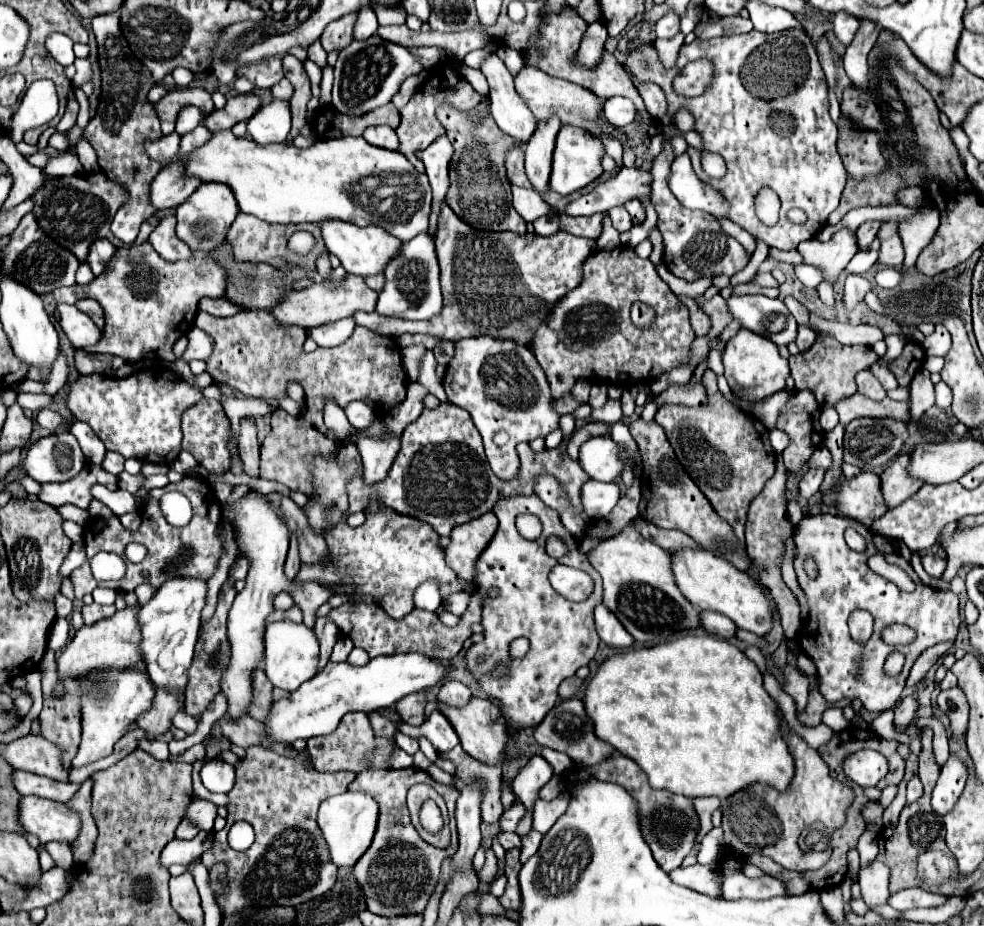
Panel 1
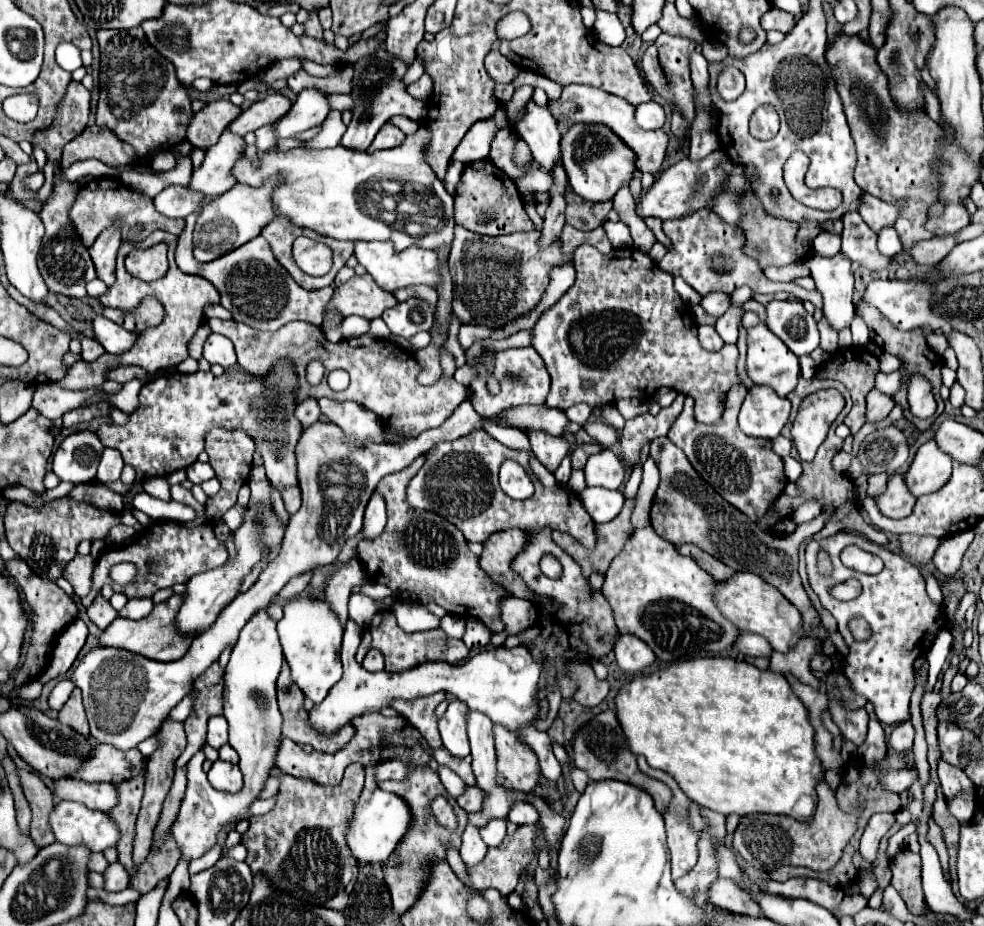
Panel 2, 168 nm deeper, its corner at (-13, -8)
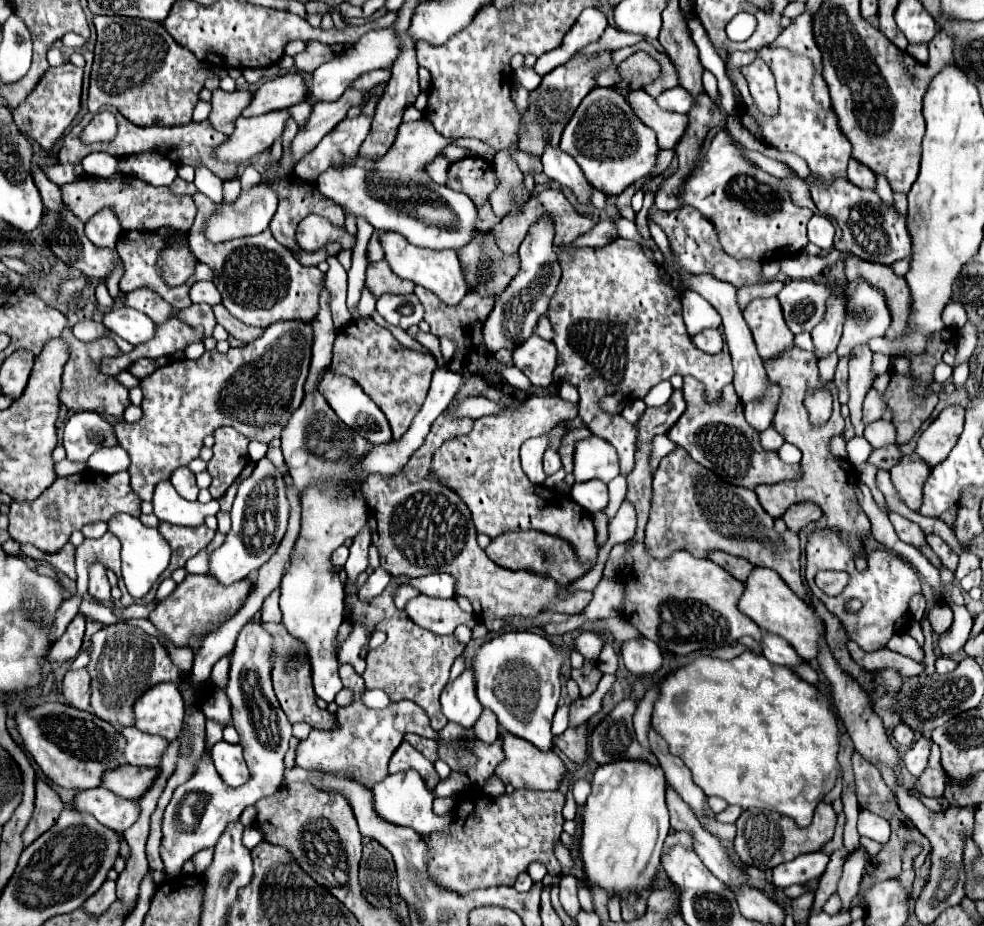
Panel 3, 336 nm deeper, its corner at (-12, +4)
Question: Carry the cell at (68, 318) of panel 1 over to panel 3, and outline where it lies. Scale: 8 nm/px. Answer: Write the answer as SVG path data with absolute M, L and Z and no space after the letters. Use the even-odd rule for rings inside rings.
M125 306L107 312L103 318L103 324L111 332L121 336L123 340L131 342L133 346L151 340L155 336L155 330L157 330L155 322L151 318L147 318L147 314L143 314L139 310L125 308Z

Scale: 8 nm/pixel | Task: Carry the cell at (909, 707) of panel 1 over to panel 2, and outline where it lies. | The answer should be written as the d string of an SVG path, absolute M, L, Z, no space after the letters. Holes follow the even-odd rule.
M908 720L908 722L900 722L894 726L890 738L888 738L888 744L896 750L896 752L908 752L912 750L912 742L914 742L914 724Z

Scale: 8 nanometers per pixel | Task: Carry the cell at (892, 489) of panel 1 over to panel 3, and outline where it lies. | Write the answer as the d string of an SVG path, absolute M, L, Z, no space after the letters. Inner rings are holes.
M947 406L933 422L931 426L921 434L917 442L917 454L933 468L939 462L943 462L949 452L953 450L959 434L963 432L963 406Z

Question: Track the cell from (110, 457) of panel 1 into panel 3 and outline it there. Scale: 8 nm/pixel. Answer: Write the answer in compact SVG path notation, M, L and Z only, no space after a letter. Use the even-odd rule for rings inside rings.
M81 472L73 476L61 476L33 502L13 502L9 512L9 534L13 540L29 542L45 554L55 554L67 542L73 530L81 530L95 520L107 522L111 516L127 512L141 516L141 498L129 486L129 472L117 472L103 476L95 472Z

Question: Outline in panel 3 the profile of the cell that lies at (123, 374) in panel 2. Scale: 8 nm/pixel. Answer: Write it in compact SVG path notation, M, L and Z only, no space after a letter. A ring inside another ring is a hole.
M141 358L141 360L137 360L135 364L131 364L129 372L131 372L133 376L137 376L139 380L143 380L143 378L147 378L149 374L153 374L159 366L161 366L161 360L147 360L147 358Z

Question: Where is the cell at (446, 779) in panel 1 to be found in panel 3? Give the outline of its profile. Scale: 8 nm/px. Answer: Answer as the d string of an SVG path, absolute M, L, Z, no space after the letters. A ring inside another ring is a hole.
M503 732L503 750L505 760L495 768L495 774L501 776L503 782L509 780L515 788L525 790L559 790L559 784L567 774L567 768L555 752L539 752L537 746L533 746L531 742L507 732Z

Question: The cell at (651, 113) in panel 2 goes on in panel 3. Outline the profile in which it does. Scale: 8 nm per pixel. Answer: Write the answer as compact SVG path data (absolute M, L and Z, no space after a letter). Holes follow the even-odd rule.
M677 86L677 88L665 90L665 92L657 98L657 104L659 104L663 110L687 114L687 112L691 110L691 106L693 106L693 96L691 96L683 86Z

